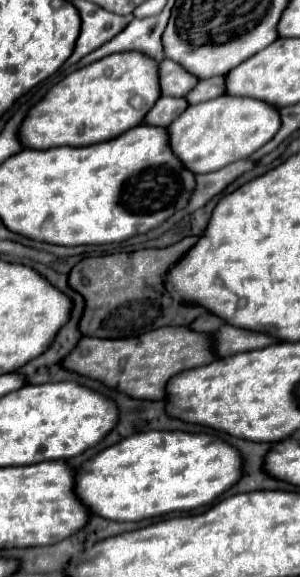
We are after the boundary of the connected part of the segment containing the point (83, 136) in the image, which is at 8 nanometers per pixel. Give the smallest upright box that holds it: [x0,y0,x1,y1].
[20,51,160,149]

